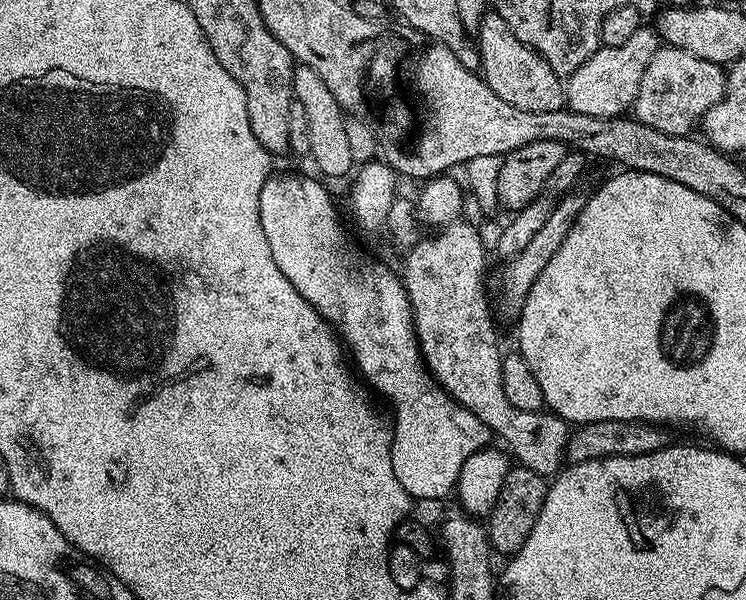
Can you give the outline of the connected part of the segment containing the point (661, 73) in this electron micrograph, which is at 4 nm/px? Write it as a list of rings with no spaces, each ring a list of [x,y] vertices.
[[[662,46],[650,58],[634,105],[635,119],[666,135],[686,136],[697,131],[707,112],[726,91],[726,72],[721,65],[706,62],[686,50]]]

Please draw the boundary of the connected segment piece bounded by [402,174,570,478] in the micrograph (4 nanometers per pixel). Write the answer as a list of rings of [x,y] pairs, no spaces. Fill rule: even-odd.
[[[443,174],[434,176],[432,179],[429,179],[424,189],[420,192],[420,201],[417,199],[415,201],[415,212],[417,217],[421,221],[424,220],[428,224],[437,224],[440,229],[437,232],[432,232],[429,236],[421,235],[417,239],[415,246],[412,249],[406,252],[406,255],[403,257],[404,260],[404,272],[402,271],[402,279],[404,281],[404,289],[406,294],[410,298],[412,303],[412,327],[416,332],[416,341],[420,344],[420,355],[424,357],[424,365],[428,368],[428,371],[431,372],[433,380],[460,405],[461,409],[465,412],[472,413],[473,417],[477,421],[481,420],[486,427],[489,428],[492,432],[497,432],[498,435],[504,439],[503,447],[507,449],[513,457],[515,455],[518,459],[519,467],[529,468],[534,470],[534,474],[545,478],[552,478],[561,471],[562,465],[566,460],[566,453],[568,451],[568,437],[570,435],[570,425],[568,421],[562,419],[562,417],[557,416],[555,412],[551,410],[541,410],[539,412],[531,412],[530,410],[518,410],[518,406],[513,406],[508,399],[506,399],[506,390],[502,390],[502,366],[500,361],[502,359],[502,351],[496,345],[496,328],[492,325],[492,314],[488,310],[488,296],[484,293],[484,267],[488,264],[488,258],[490,258],[489,253],[485,251],[485,248],[482,244],[482,238],[479,236],[479,227],[476,227],[472,224],[469,224],[465,219],[466,211],[466,192],[463,187],[459,188],[454,181],[451,180],[451,175]]]

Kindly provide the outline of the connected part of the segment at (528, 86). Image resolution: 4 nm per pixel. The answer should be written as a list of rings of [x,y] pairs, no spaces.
[[[487,11],[480,19],[478,49],[482,77],[505,102],[519,110],[558,111],[565,107],[562,77],[539,56],[534,49],[518,42],[514,30],[494,11]]]

